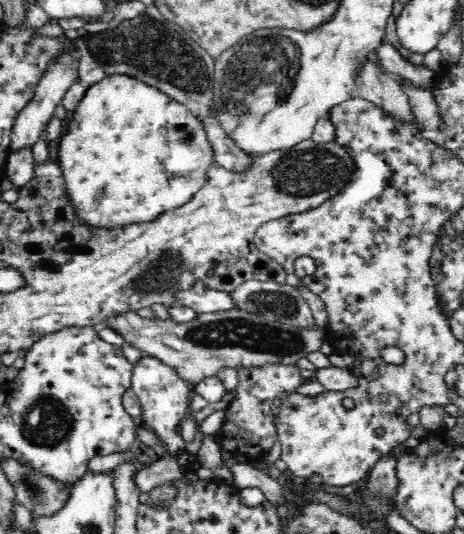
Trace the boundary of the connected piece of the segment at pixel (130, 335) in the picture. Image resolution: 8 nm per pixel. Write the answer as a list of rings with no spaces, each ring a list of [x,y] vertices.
[[[239,308],[220,313],[201,313],[191,322],[179,322],[167,319],[151,320],[143,318],[137,312],[126,312],[117,315],[115,319],[109,319],[107,325],[115,327],[125,341],[133,344],[143,355],[151,355],[163,360],[165,364],[173,365],[180,375],[191,385],[199,382],[202,378],[217,377],[221,368],[263,368],[267,365],[296,365],[301,358],[307,358],[308,354],[320,349],[323,342],[324,331],[307,330],[281,322],[266,319],[264,316],[245,312]]]

